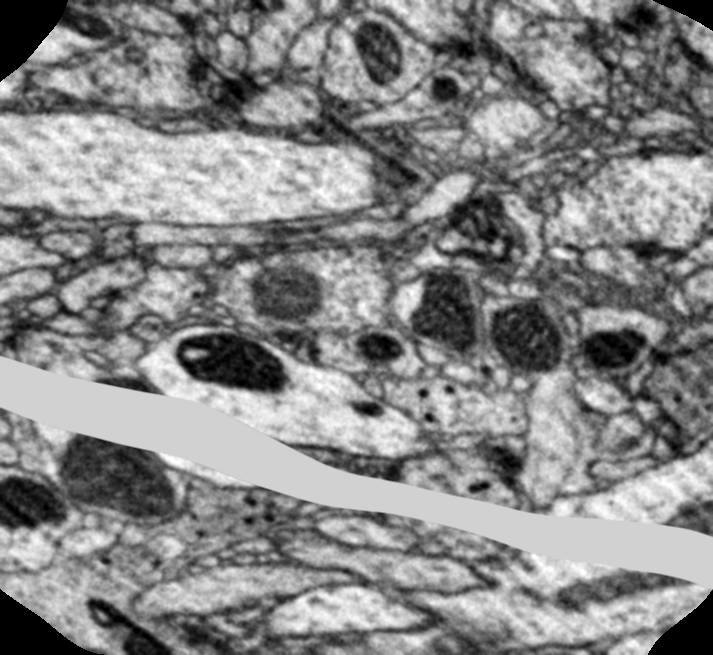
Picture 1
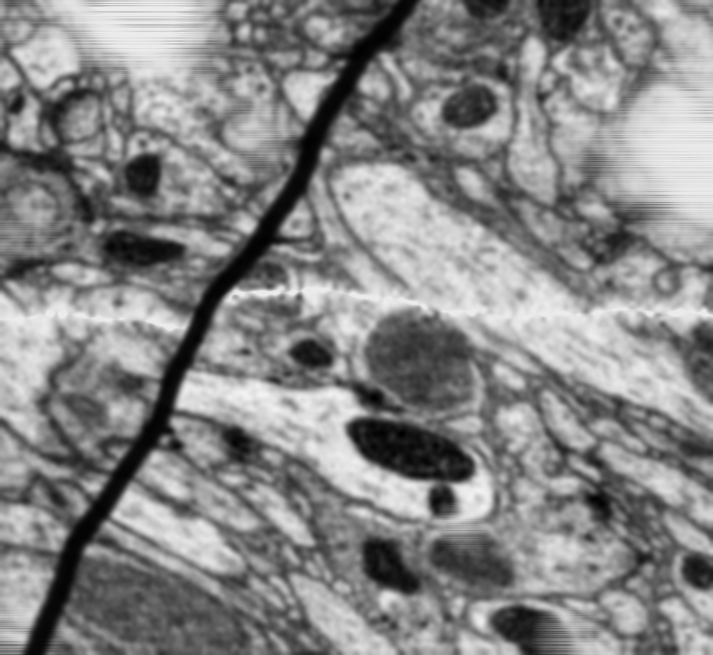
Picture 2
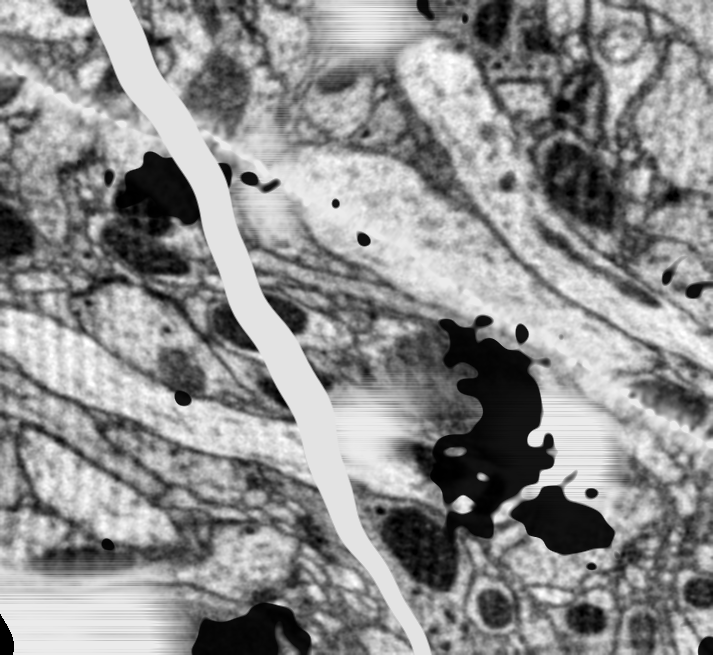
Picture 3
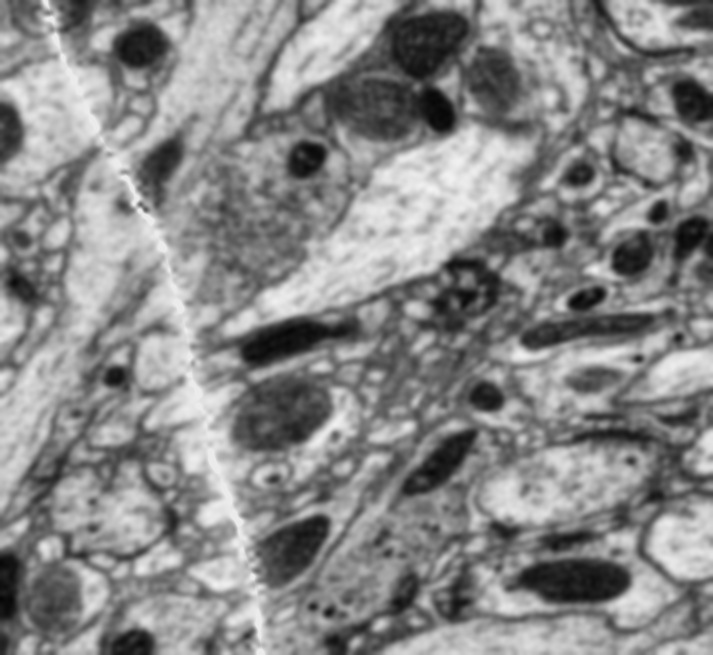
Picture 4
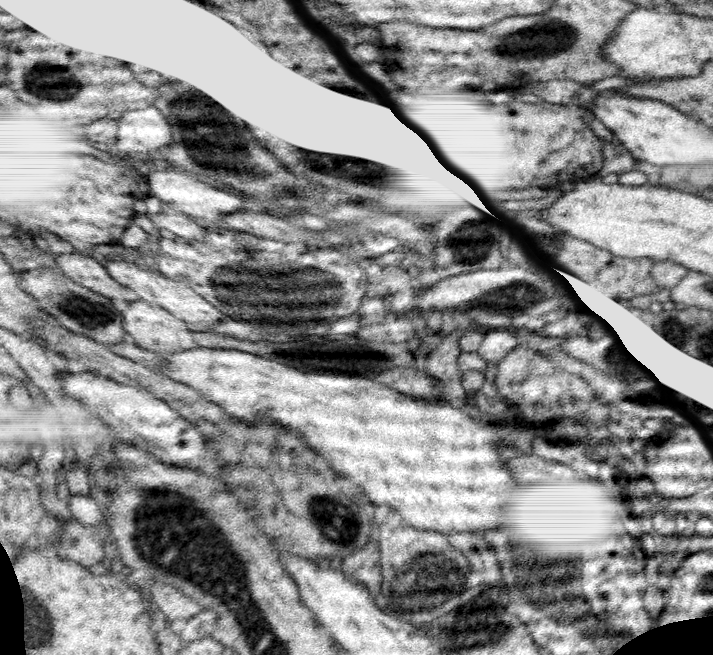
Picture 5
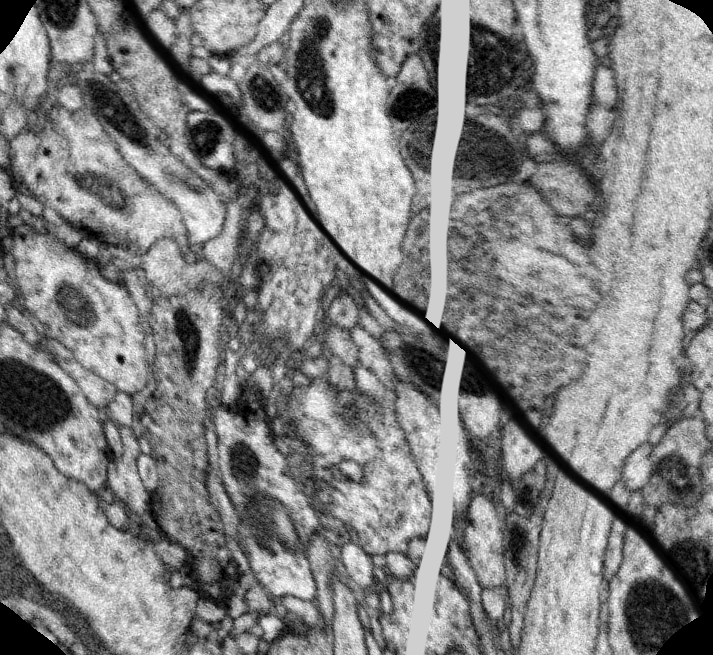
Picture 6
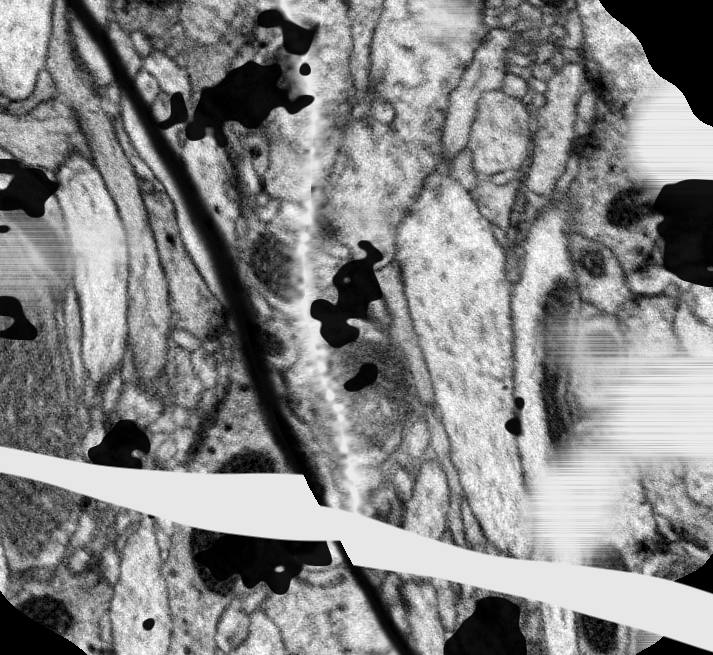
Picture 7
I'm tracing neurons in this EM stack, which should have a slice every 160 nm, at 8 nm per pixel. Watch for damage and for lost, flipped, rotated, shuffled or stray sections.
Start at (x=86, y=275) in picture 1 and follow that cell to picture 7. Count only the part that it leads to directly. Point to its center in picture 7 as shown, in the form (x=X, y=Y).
(x=425, y=519)

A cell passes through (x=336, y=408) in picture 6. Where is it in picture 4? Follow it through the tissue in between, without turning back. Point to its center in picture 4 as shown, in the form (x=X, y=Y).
(x=308, y=420)

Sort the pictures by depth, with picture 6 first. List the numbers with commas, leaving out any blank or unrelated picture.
6, 4, 5, 3, 7, 2, 1

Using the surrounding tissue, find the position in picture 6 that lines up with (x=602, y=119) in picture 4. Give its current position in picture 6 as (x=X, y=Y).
(x=292, y=19)

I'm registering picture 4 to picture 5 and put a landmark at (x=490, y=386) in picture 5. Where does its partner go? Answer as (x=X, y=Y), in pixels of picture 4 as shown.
(x=486, y=261)

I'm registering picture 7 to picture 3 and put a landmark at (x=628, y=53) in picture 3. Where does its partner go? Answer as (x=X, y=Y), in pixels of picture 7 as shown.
(x=710, y=321)

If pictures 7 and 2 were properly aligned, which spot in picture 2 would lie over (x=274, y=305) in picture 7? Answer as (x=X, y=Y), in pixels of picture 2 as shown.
(x=282, y=327)

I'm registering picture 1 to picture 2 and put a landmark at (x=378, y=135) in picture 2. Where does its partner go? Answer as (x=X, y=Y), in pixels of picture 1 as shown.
(x=422, y=128)

